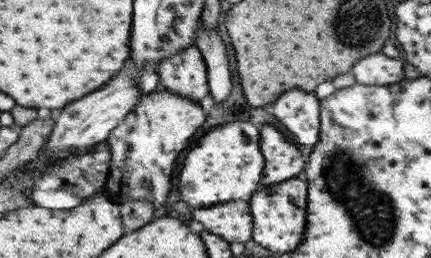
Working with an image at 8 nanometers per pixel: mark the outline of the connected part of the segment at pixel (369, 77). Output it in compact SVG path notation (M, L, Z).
M382 54L366 56L364 64L358 60L358 68L354 68L356 82L363 85L384 86L400 83L404 78L402 62L396 58L388 58Z

